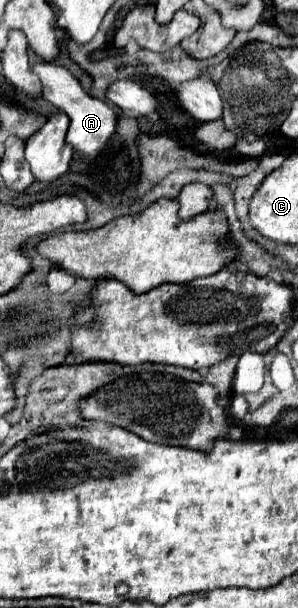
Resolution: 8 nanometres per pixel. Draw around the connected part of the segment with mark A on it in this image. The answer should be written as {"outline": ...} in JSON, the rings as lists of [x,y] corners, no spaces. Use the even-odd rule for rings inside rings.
{"outline":[[[41,62],[33,66],[33,72],[41,78],[43,84],[43,98],[47,102],[51,102],[57,110],[63,110],[71,124],[69,124],[69,132],[67,132],[67,144],[71,144],[75,150],[79,150],[81,154],[85,154],[87,158],[97,158],[101,154],[101,150],[107,146],[109,138],[115,134],[117,128],[117,110],[111,104],[103,104],[103,100],[97,100],[93,96],[89,96],[77,78],[73,78],[73,74],[63,68],[57,66],[55,62]]]}

